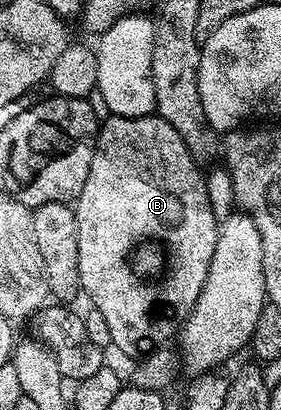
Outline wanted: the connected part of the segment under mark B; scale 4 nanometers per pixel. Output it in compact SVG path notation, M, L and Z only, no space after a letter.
M152 113L141 117L121 117L108 114L99 125L99 136L95 142L93 165L89 165L89 177L85 177L85 186L79 196L73 201L75 216L77 217L77 269L79 270L79 285L82 294L91 298L90 306L105 317L109 325L111 347L119 350L123 355L142 357L149 351L156 351L159 347L170 344L176 338L181 326L180 321L186 319L187 312L193 309L201 289L205 285L205 277L209 277L209 261L213 261L213 249L217 249L220 220L213 213L209 205L209 193L204 172L199 172L200 164L195 156L189 153L185 141L169 125L169 121L159 118Z

